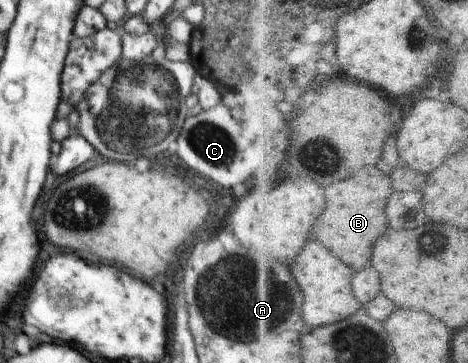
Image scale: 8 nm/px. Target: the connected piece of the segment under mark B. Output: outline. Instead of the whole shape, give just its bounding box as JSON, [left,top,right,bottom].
[313,165,396,272]

